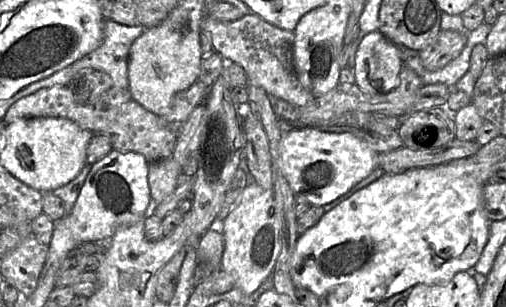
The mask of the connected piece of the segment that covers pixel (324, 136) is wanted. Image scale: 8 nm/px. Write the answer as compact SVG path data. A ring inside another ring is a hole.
M300 127L285 132L280 143L280 168L295 195L306 197L312 206L323 206L348 192L377 167L378 153L348 132L329 132L317 127Z

